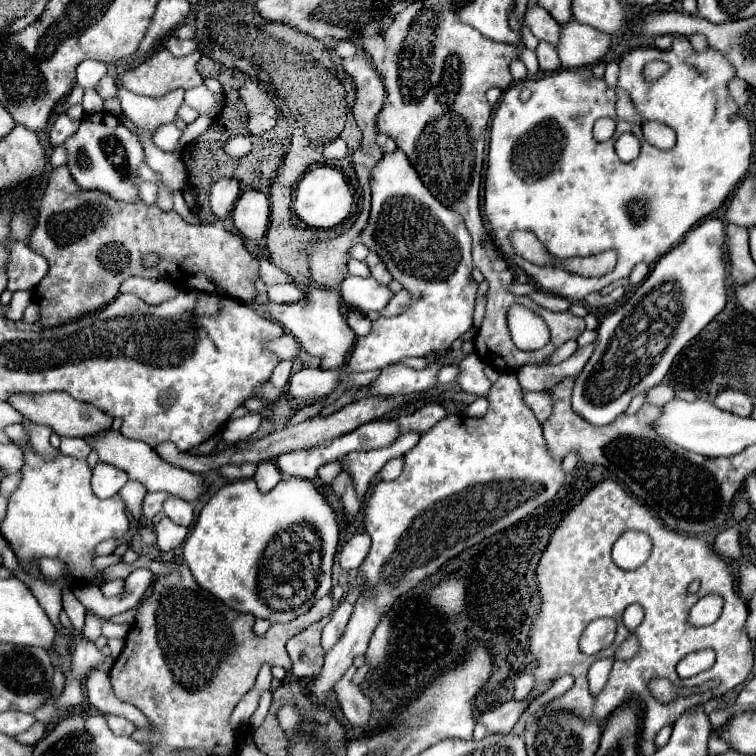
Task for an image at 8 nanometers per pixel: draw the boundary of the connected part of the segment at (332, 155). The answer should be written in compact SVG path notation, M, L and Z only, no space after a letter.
M341 139L329 142L324 146L323 156L328 160L342 159L348 154L348 148L346 143Z

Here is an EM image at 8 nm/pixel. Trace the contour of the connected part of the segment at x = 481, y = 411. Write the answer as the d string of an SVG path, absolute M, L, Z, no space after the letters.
M479 397L469 405L464 406L463 415L472 418L481 418L488 410L489 402L486 397Z

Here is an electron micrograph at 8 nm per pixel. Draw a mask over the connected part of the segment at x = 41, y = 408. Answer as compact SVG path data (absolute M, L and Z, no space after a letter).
M48 392L48 394L12 394L8 400L20 414L24 414L30 422L50 426L58 436L78 436L78 438L92 438L100 432L110 430L112 416L92 408L90 404L74 400L68 392Z

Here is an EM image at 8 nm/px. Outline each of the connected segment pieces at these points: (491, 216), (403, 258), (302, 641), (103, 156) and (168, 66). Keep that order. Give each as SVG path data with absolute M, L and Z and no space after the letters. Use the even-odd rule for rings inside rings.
M676 36L670 50L658 48L636 48L620 60L620 80L618 86L624 88L642 114L644 120L658 120L670 126L676 132L676 144L670 150L658 150L648 144L642 136L642 124L626 122L616 116L616 90L608 88L602 78L594 78L588 66L576 70L558 70L548 72L538 78L526 78L510 86L502 102L498 104L492 118L492 136L490 136L490 154L486 170L486 216L490 228L494 230L494 240L502 252L534 280L534 284L550 294L564 296L572 302L584 300L592 292L600 292L604 286L628 278L632 268L638 262L654 264L664 256L696 222L712 214L722 206L726 196L736 188L736 184L746 176L750 166L752 136L750 126L738 114L738 104L728 94L728 82L736 78L736 70L720 52L704 50L696 52L686 36ZM662 60L670 68L656 82L644 82L642 68L652 62ZM528 88L532 94L526 102L520 102L520 90ZM590 92L600 92L600 118L608 116L616 120L616 132L604 144L598 144L600 158L590 158ZM632 132L638 136L642 150L640 156L632 162L622 162L614 152L614 142L620 134ZM528 230L544 242L546 250L556 258L568 256L592 256L594 252L604 252L614 248L618 252L616 268L600 278L584 278L574 272L566 272L554 266L536 266L522 256L514 254L510 244L510 232Z
M396 150L394 154L386 154L372 170L372 216L366 230L362 232L362 242L386 262L392 278L398 280L406 290L410 290L412 304L404 314L376 320L372 332L364 338L358 338L348 362L350 372L386 368L406 356L446 354L452 342L464 336L472 326L474 300L478 290L478 282L472 280L472 238L468 236L462 216L456 210L440 204L430 194L430 190L422 184L420 176L400 150Z
M328 618L308 626L300 634L288 640L286 648L292 660L292 674L298 678L310 678L318 676L324 664L324 650L320 646L320 632Z
M108 112L86 116L78 132L70 136L64 146L68 150L68 168L80 188L98 188L124 202L138 200L136 168L140 162L144 162L144 152L136 134L132 134L118 116Z
M158 48L158 52L154 52L148 60L144 60L142 64L138 64L134 70L128 70L124 74L118 76L120 84L134 92L134 94L140 94L140 96L150 96L150 98L160 98L176 88L194 88L194 86L200 86L204 80L202 76L198 74L196 70L196 62L200 60L199 51L194 52L194 54L188 54L188 56L182 56L182 58L176 58L172 56L172 52L168 52L166 48Z

